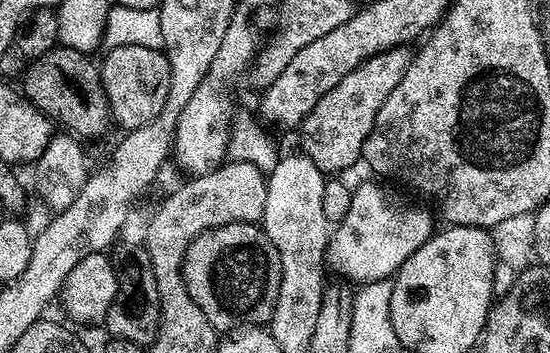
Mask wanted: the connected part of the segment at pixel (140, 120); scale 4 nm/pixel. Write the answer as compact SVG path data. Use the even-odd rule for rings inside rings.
M128 44L105 51L106 59L100 62L103 92L110 106L110 117L123 126L123 131L140 128L156 118L167 99L169 88L169 60L162 50L140 48Z

